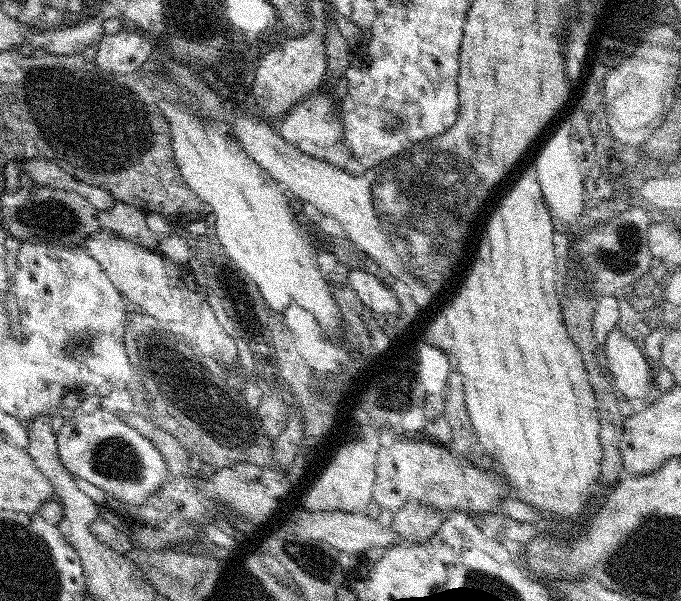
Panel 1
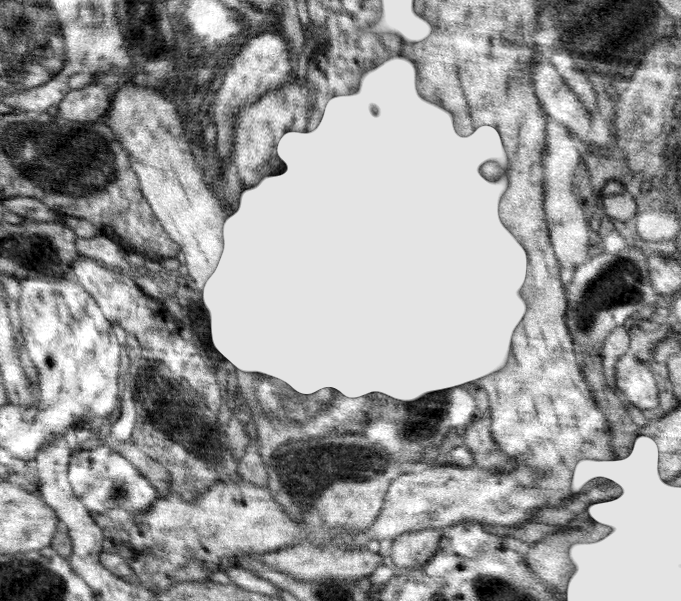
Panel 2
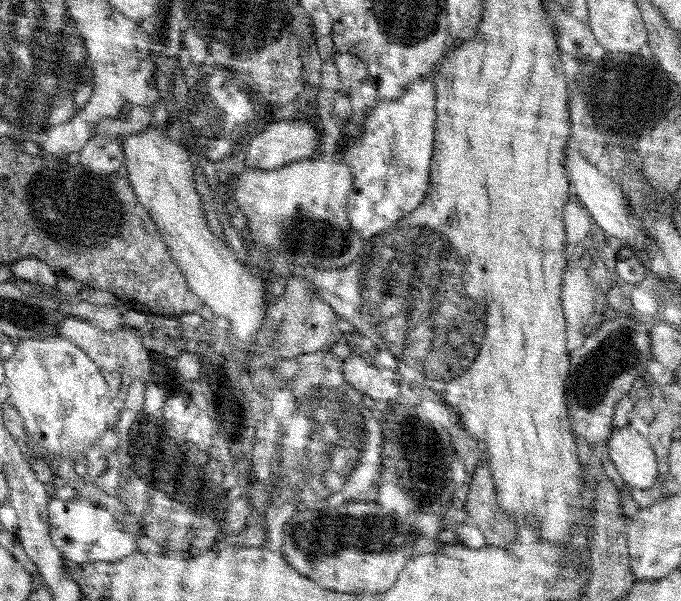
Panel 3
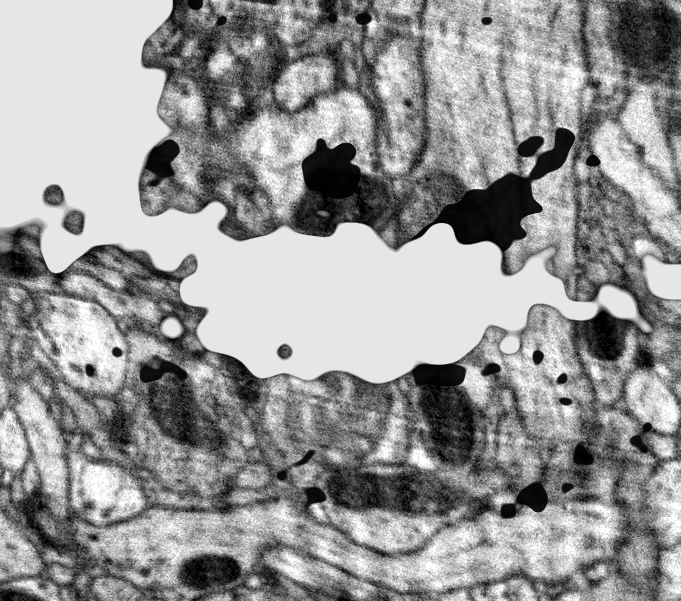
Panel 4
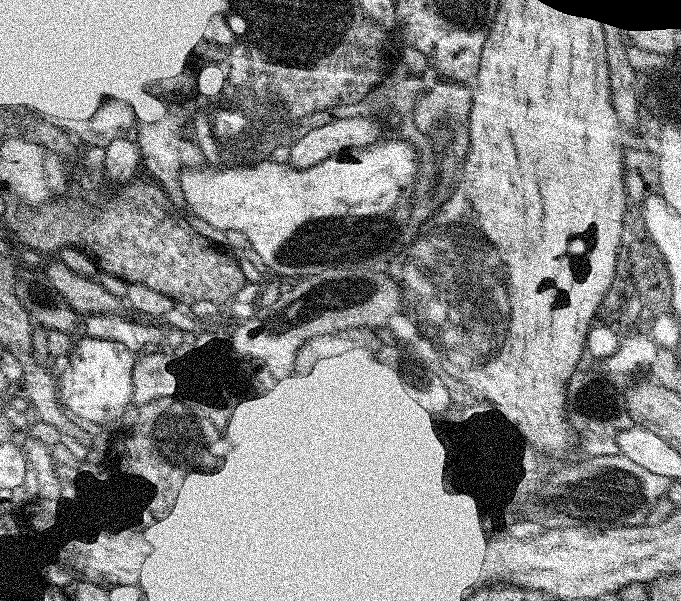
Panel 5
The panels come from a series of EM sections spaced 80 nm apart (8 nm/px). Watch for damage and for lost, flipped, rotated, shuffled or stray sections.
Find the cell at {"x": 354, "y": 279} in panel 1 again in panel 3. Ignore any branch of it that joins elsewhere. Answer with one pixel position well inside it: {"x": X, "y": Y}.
{"x": 377, "y": 382}

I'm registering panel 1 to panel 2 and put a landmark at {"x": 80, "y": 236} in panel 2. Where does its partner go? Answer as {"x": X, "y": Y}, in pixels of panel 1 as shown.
{"x": 94, "y": 208}

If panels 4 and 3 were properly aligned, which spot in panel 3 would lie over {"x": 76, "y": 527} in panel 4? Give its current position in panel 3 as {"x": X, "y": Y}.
{"x": 57, "y": 558}

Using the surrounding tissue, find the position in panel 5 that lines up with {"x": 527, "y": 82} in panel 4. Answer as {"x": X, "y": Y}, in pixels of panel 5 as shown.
{"x": 568, "y": 146}

